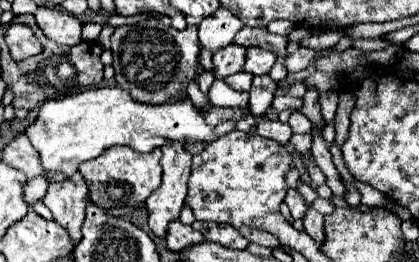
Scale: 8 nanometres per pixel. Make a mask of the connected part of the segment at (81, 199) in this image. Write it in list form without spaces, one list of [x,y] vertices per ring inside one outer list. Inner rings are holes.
[[[79,172],[73,176],[51,182],[49,192],[43,198],[43,204],[53,212],[55,222],[59,222],[77,244],[81,236],[81,224],[85,220],[85,208],[89,200],[89,188]]]

